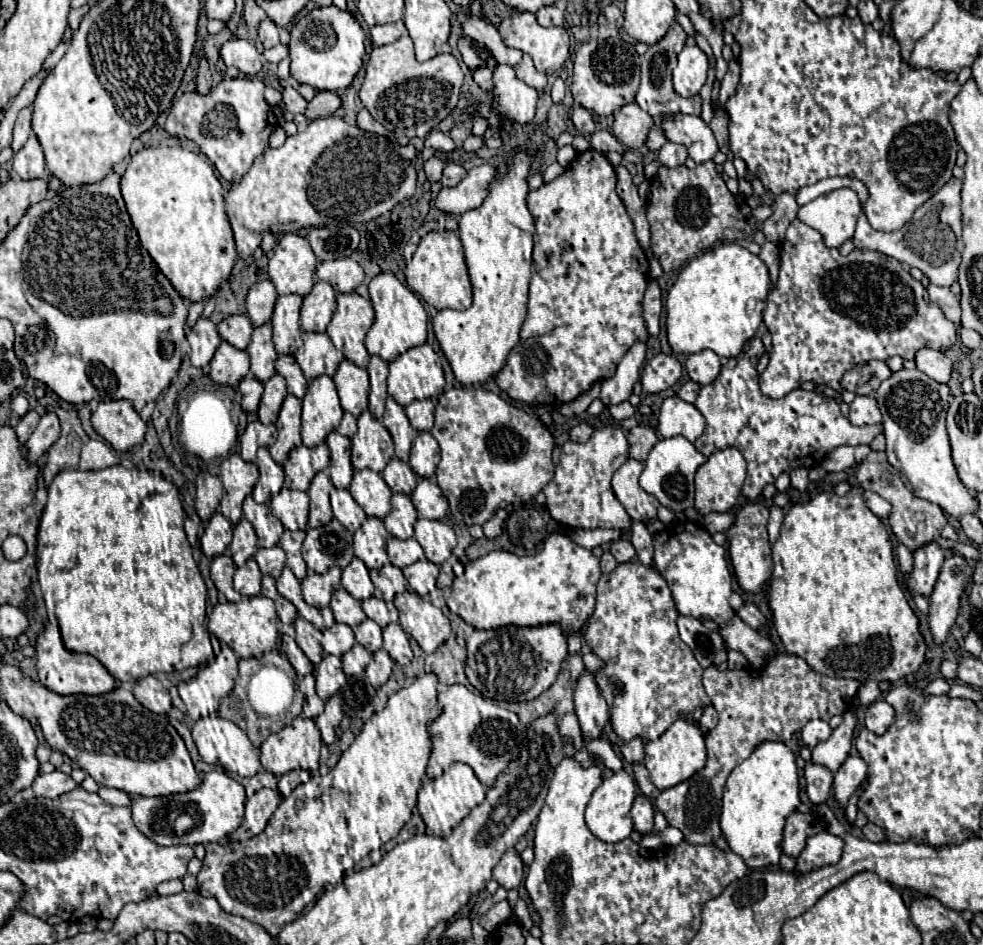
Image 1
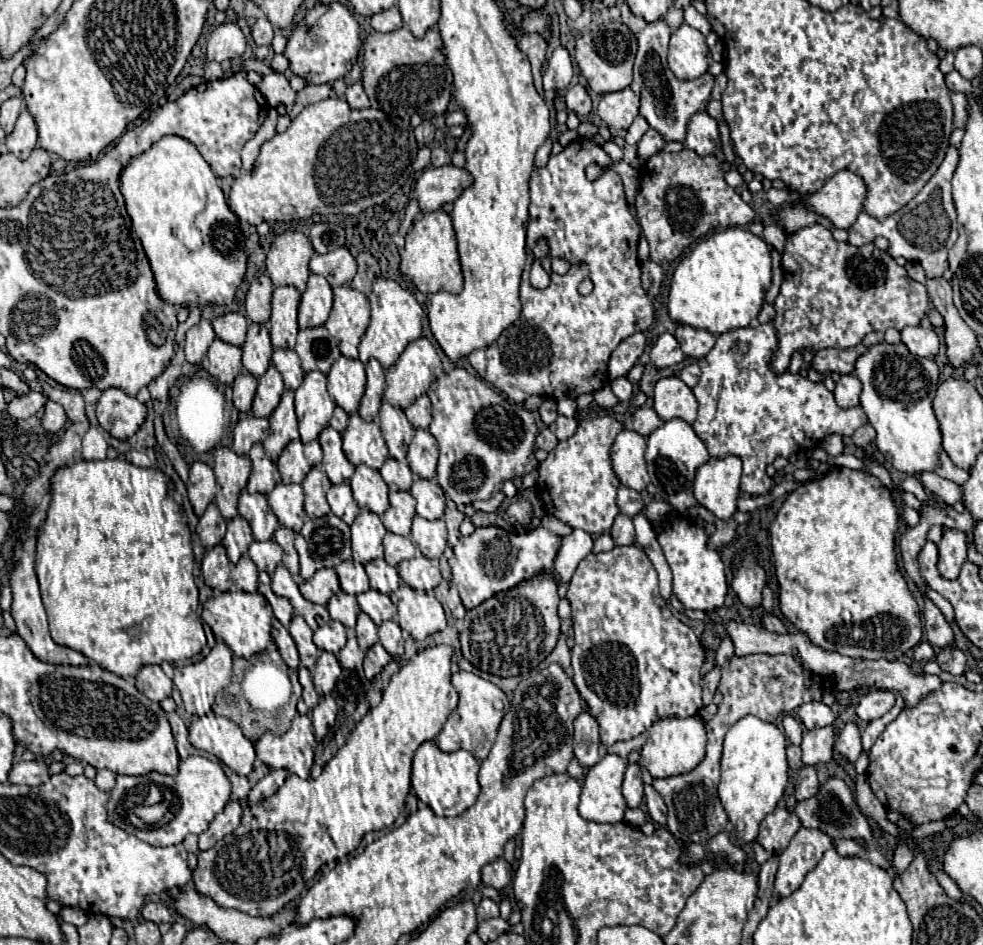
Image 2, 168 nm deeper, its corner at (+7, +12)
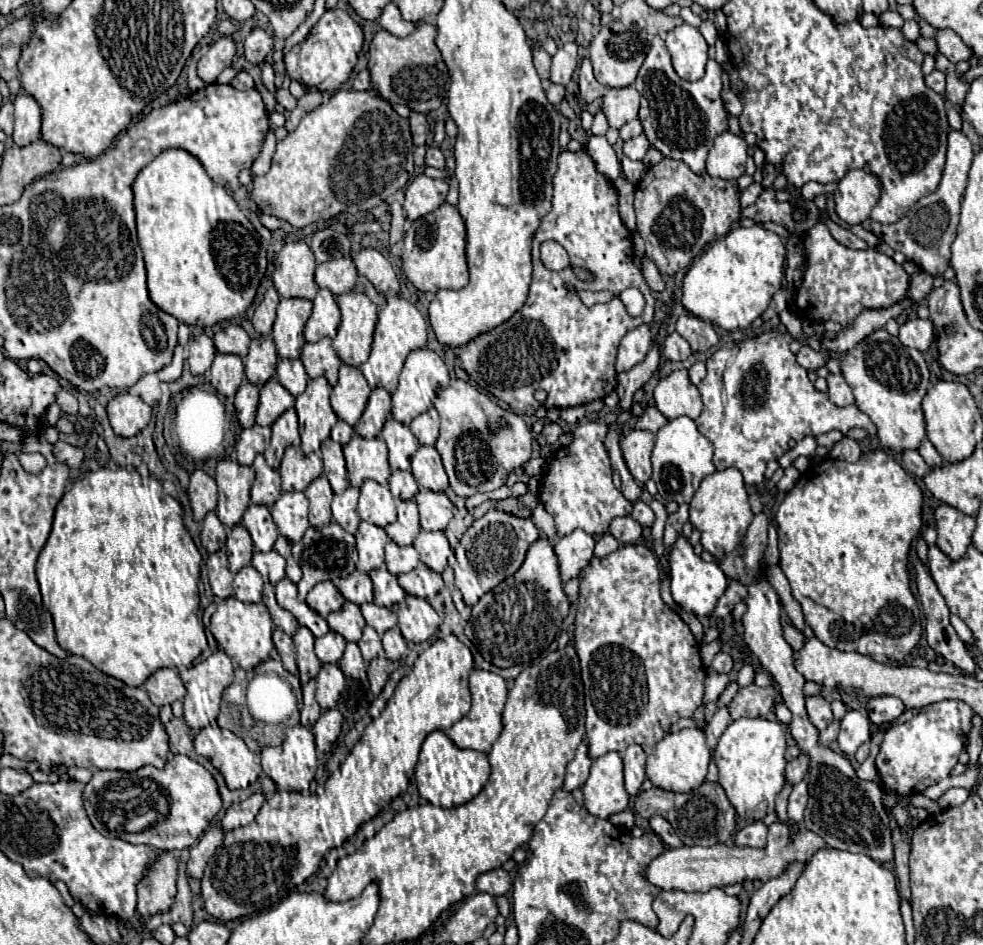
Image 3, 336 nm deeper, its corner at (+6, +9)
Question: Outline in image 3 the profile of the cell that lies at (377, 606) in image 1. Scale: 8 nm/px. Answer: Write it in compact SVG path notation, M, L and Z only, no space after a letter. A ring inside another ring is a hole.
M369 602L369 604L363 604L363 606L361 606L361 612L363 612L365 622L367 622L371 628L375 628L379 634L383 634L383 632L387 632L389 628L397 626L397 614L395 614L395 610L391 610L391 608L377 606L377 604Z

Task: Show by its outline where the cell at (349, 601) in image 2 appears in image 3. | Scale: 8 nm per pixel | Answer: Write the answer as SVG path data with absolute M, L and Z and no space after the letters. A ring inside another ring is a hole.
M345 602L341 610L331 612L331 614L327 616L327 624L331 626L331 630L339 632L345 640L359 642L361 630L363 630L363 626L365 626L365 620L363 620L361 610L359 610L357 604Z

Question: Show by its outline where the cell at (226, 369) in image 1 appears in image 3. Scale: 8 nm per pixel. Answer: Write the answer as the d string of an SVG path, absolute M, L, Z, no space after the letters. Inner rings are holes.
M217 354L211 370L209 370L211 386L221 392L223 396L235 396L237 388L245 382L243 374L243 362L237 354Z

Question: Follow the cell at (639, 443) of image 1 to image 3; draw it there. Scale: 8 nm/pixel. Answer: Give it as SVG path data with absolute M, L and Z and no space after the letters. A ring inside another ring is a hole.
M647 408L645 412L643 412L643 416L637 420L637 424L635 424L635 428L637 430L649 430L649 432L657 432L659 428L663 428L665 424L667 424L669 420L657 410L657 408Z

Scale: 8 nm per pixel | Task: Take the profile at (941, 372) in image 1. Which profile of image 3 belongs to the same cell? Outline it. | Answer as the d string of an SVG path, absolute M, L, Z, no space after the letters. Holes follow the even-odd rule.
M917 316L909 318L899 328L899 340L909 348L917 348L919 352L929 350L929 346L933 344L933 322L921 320Z

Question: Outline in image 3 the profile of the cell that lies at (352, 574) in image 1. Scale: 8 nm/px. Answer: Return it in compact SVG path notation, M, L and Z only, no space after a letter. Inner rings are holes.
M361 570L351 572L347 578L339 578L339 582L335 582L335 586L339 588L339 592L349 602L355 602L355 604L373 602L371 578L365 572L361 572Z

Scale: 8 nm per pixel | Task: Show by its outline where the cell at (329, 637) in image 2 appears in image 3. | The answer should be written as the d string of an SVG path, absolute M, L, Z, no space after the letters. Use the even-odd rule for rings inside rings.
M329 632L315 640L315 654L323 664L337 664L345 652L345 638L337 632Z

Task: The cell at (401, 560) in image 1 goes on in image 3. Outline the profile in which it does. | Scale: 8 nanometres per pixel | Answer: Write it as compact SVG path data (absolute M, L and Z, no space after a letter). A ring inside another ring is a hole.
M395 542L387 544L385 550L385 564L391 574L403 574L411 572L419 564L419 554L413 546L399 546Z

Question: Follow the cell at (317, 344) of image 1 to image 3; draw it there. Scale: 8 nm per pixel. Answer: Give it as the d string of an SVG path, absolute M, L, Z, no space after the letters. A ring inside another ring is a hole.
M321 338L319 342L313 342L313 344L309 344L309 342L303 344L301 362L303 362L309 378L325 376L329 380L329 384L335 386L341 360L339 360L335 348L331 346L331 338Z

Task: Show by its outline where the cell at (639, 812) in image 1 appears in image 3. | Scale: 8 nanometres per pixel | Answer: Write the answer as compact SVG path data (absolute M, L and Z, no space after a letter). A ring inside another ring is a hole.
M631 744L623 756L625 764L625 790L631 798L635 798L645 780L645 752L639 744Z

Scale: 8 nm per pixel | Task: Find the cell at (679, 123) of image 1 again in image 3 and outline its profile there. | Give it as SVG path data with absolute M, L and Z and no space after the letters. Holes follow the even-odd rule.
M725 130L713 142L713 148L707 154L707 174L713 178L737 180L745 174L747 162L747 142L741 136Z

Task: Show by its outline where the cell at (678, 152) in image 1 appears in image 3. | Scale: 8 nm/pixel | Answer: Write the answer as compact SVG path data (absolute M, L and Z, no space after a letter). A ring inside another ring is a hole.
M639 134L637 138L631 138L631 140L627 140L623 144L623 154L627 158L631 158L631 160L643 160L649 148L651 148L651 144L649 144L647 136L645 134Z

